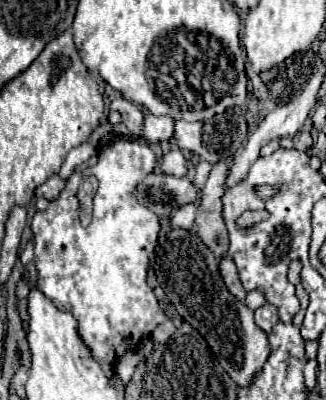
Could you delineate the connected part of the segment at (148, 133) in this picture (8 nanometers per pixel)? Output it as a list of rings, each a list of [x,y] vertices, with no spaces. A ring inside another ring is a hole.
[[[145,115],[143,123],[143,137],[149,143],[159,143],[159,141],[169,141],[173,137],[173,125],[175,121],[171,117],[155,117],[155,115]]]

